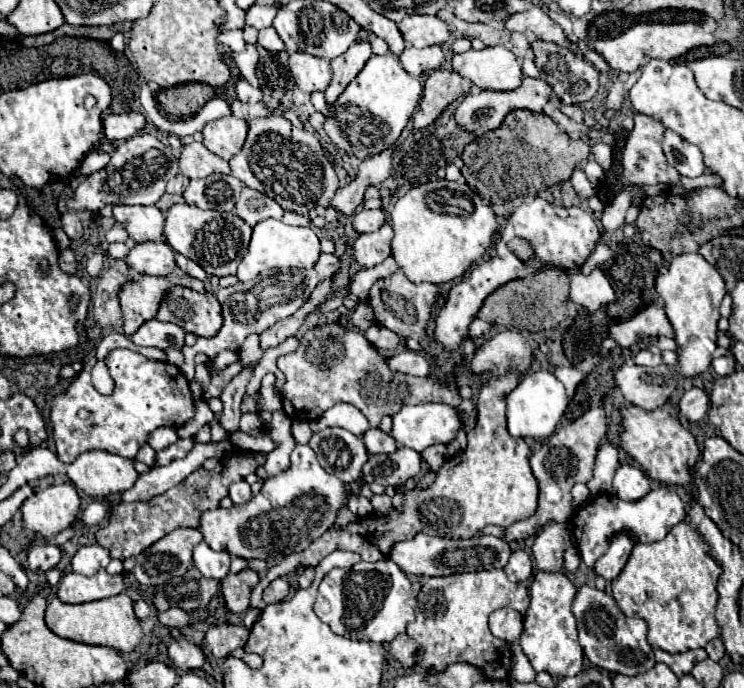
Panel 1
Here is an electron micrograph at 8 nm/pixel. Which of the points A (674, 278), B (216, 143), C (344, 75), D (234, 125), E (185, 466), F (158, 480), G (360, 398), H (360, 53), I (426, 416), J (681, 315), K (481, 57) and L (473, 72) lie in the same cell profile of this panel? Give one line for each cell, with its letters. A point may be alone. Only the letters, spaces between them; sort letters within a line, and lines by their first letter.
A J
B D
C H
E F
G
I
K L

